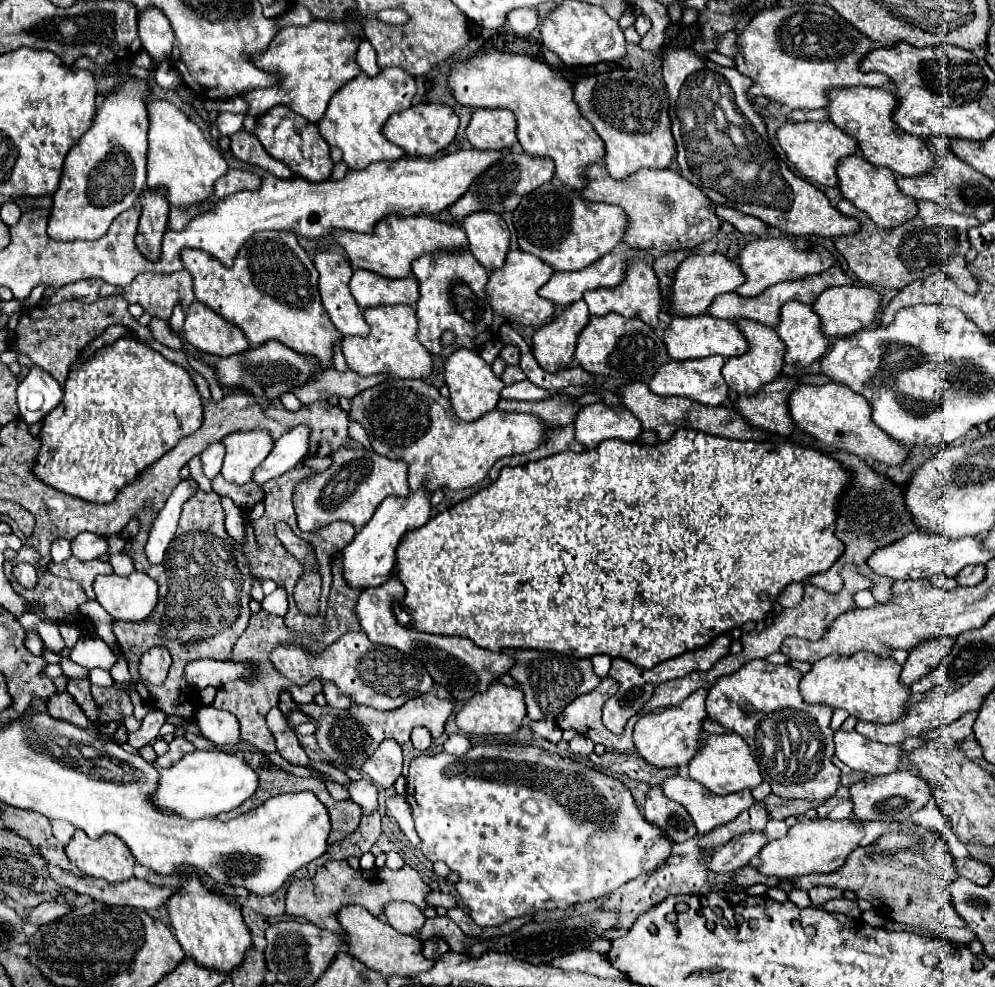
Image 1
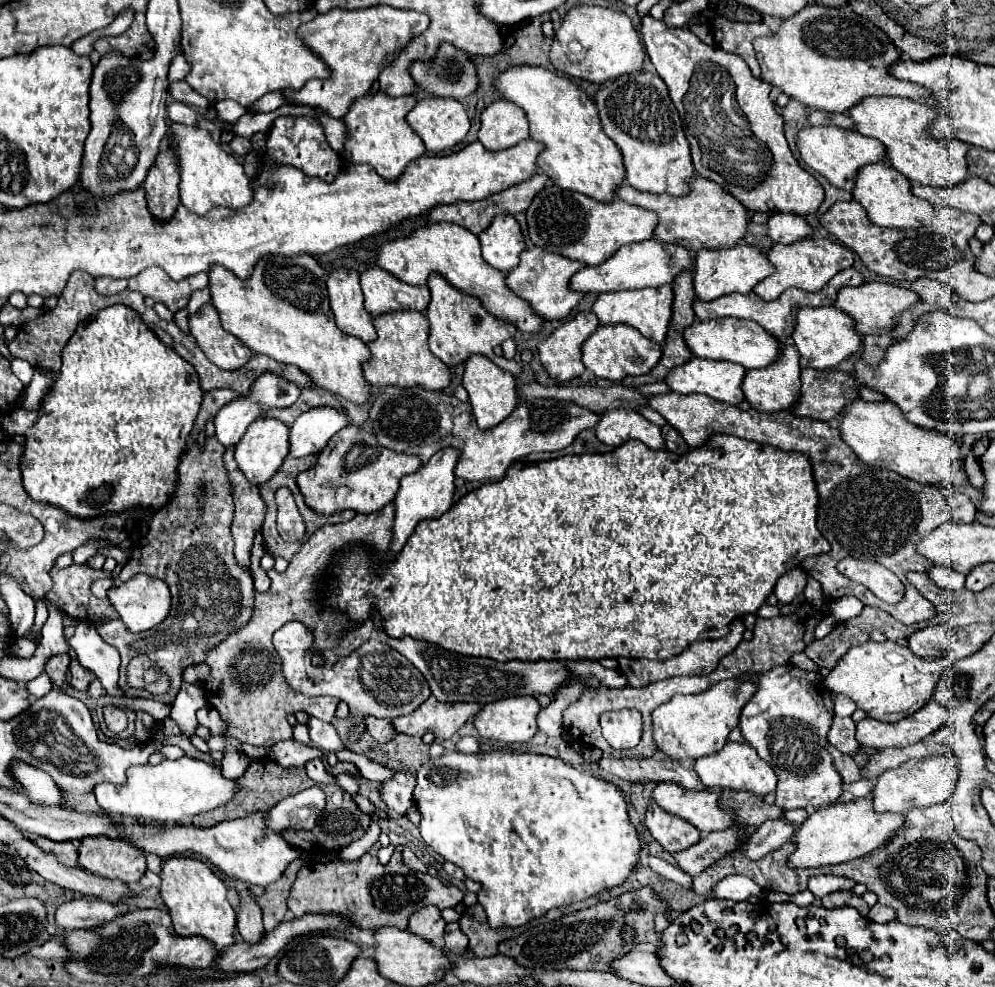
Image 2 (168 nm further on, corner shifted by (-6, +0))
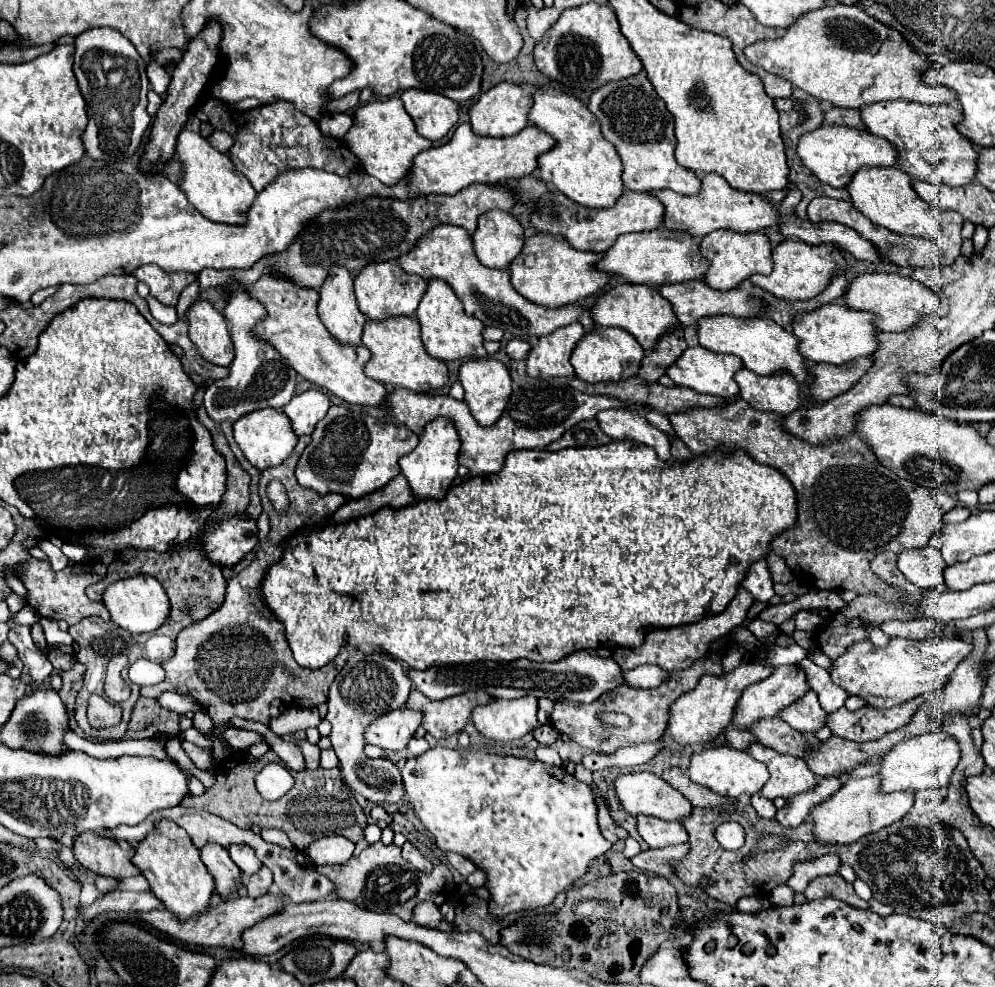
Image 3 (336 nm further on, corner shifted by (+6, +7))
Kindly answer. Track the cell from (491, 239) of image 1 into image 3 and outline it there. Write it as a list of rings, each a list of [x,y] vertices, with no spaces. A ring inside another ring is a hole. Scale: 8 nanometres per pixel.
[[[491,210],[479,216],[473,244],[481,264],[507,268],[525,244],[525,230],[509,212]]]

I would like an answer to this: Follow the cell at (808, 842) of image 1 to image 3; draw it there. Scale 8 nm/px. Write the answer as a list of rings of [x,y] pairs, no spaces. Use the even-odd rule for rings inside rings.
[[[879,774],[865,778],[849,776],[841,790],[837,790],[829,800],[811,810],[811,820],[815,822],[813,834],[817,836],[817,840],[823,844],[851,844],[861,836],[867,836],[901,820],[909,812],[915,792],[883,794],[879,792],[879,788],[881,788]]]

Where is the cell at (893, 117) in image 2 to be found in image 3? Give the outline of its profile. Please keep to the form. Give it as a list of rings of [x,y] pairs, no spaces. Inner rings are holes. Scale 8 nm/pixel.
[[[907,100],[875,102],[867,108],[861,108],[861,118],[871,134],[887,138],[897,148],[897,166],[909,176],[947,186],[965,186],[973,182],[977,148],[957,130],[957,124],[963,120],[963,112],[957,104],[929,106]]]

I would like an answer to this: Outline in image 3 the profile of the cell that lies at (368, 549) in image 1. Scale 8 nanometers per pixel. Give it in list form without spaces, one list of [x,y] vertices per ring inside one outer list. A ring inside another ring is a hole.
[[[439,416],[423,428],[423,434],[419,436],[417,448],[399,460],[401,474],[405,474],[405,478],[409,480],[409,486],[413,490],[415,498],[443,500],[443,496],[447,494],[451,482],[457,476],[459,448],[461,448],[461,440],[459,440],[455,424],[451,424],[451,420]]]

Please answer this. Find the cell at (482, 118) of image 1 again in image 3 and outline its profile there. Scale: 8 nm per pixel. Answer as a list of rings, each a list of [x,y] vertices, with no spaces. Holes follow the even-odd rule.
[[[509,80],[499,82],[491,90],[483,92],[479,100],[473,104],[473,108],[469,110],[471,126],[475,128],[473,132],[477,132],[479,136],[495,136],[495,138],[513,136],[527,126],[527,114],[531,106],[533,106],[533,88],[523,88]]]

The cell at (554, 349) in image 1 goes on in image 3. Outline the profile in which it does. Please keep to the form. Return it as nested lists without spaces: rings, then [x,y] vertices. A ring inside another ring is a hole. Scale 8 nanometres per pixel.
[[[579,322],[557,328],[555,332],[539,338],[527,356],[527,376],[531,378],[553,378],[553,376],[573,376],[573,366],[569,362],[573,348],[585,336]]]

